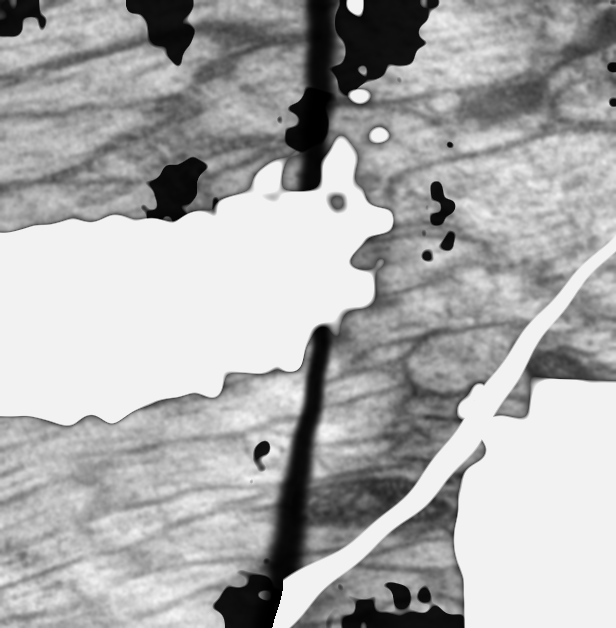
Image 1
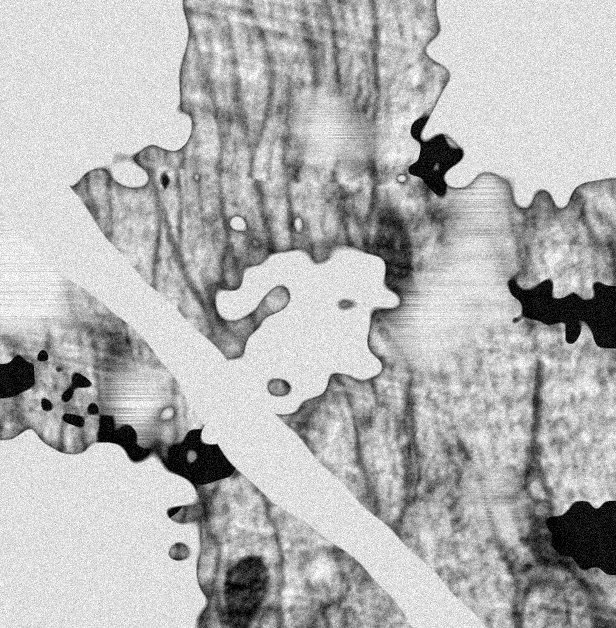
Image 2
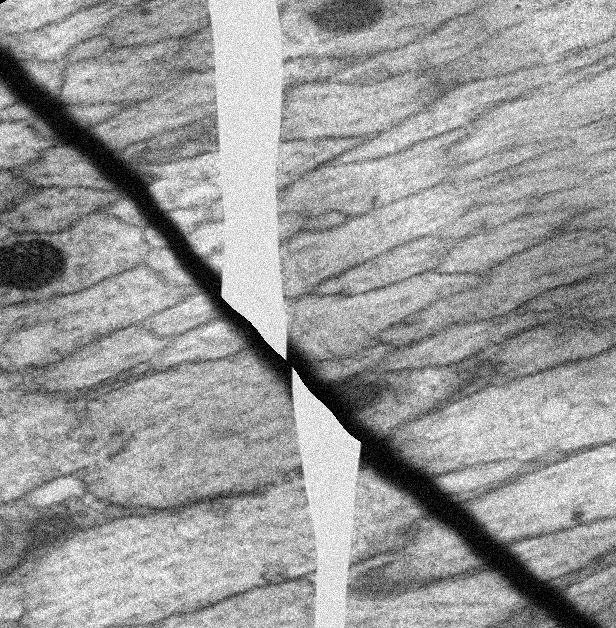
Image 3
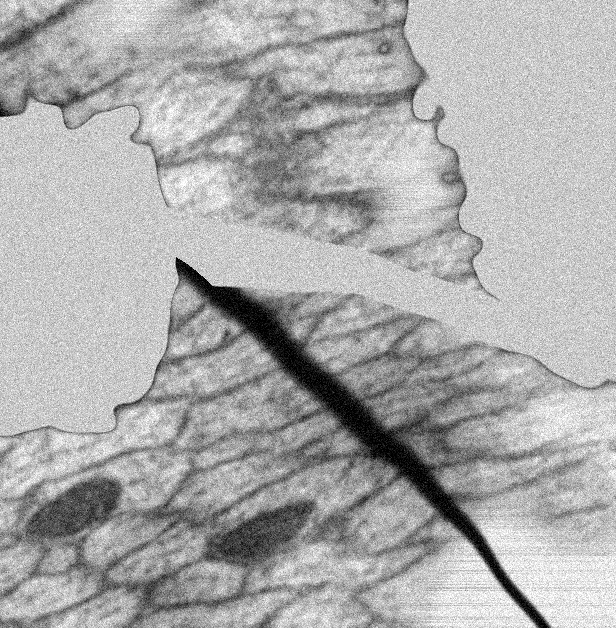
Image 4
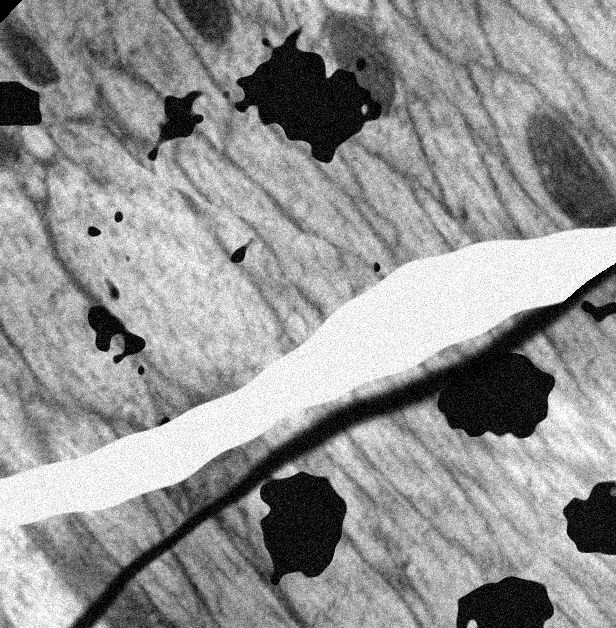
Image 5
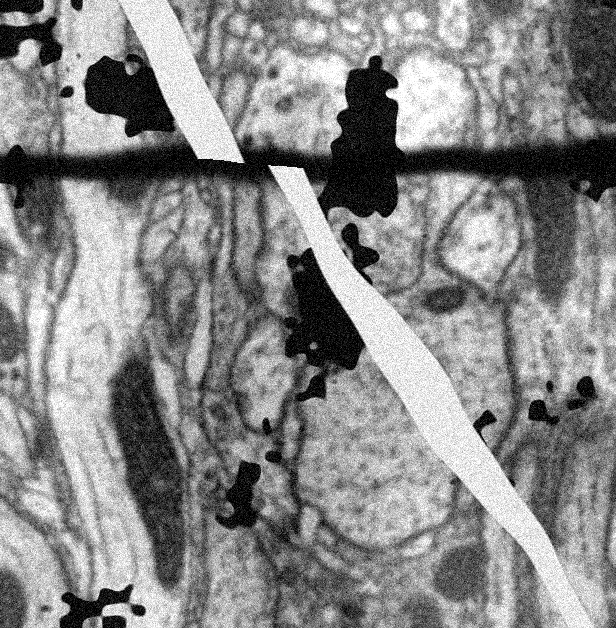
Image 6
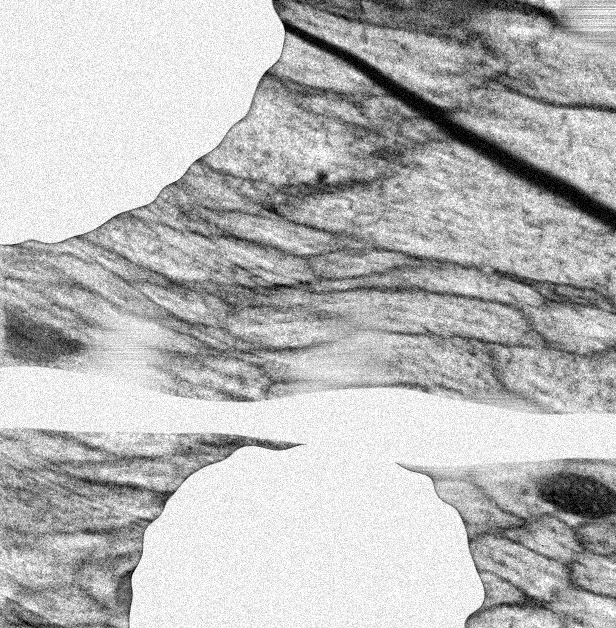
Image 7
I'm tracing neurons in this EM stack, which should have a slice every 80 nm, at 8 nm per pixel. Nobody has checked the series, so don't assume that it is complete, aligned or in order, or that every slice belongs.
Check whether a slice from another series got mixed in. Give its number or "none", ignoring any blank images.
6

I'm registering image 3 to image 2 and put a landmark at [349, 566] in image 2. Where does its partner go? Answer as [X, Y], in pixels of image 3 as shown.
[50, 368]

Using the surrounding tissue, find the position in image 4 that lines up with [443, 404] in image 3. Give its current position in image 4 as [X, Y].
[366, 191]

